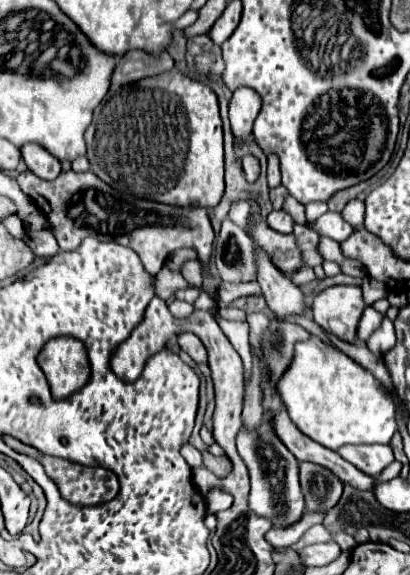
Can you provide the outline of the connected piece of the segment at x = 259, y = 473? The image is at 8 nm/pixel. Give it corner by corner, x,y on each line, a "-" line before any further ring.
263,416
261,426
255,430
247,430
245,426
237,434
237,450
249,468
251,476
251,492
249,492
249,508
263,516
269,518
273,528
287,528
297,524
303,518
305,504
303,504
303,494
299,486
299,462
297,458
273,436
273,428
269,428
269,418

